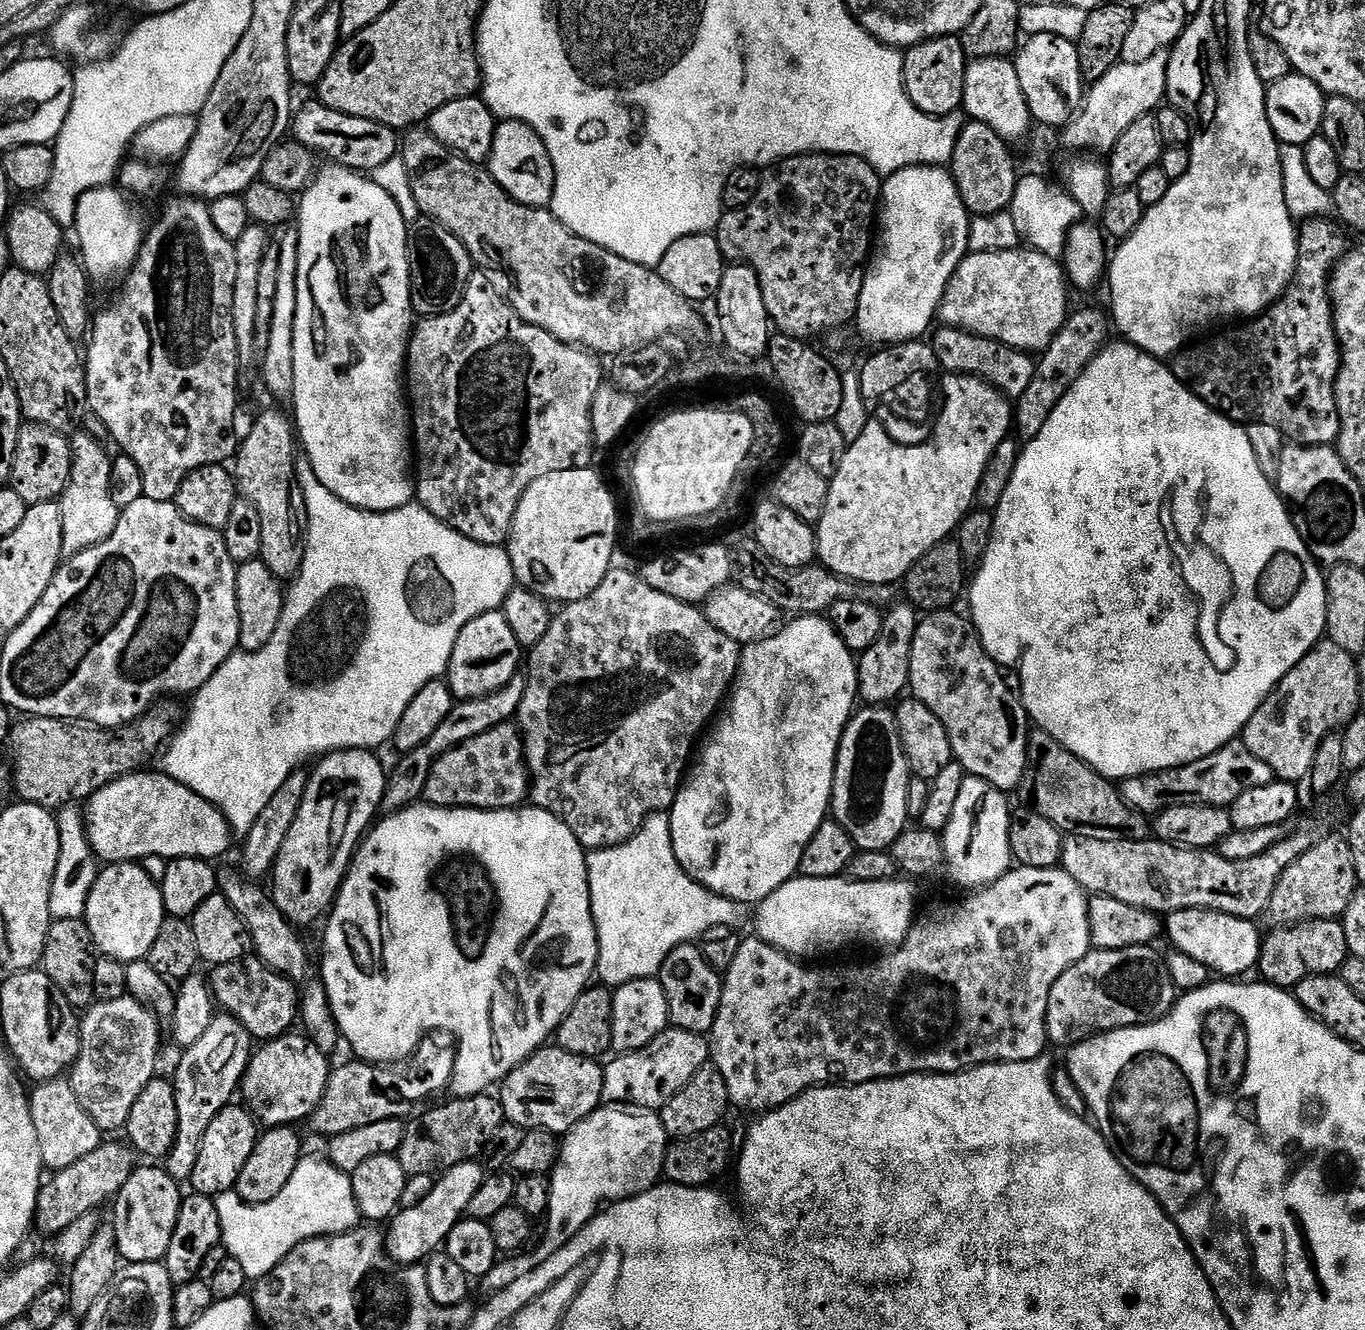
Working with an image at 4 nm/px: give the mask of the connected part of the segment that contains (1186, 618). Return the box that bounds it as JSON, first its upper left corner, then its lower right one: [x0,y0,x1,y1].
[970,342,1328,782]

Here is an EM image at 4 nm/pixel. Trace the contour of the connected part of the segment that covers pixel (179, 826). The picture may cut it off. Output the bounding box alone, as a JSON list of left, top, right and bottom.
[86,770,234,864]

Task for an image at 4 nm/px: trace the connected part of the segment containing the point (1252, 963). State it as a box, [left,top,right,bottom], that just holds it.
[1166,908,1262,978]

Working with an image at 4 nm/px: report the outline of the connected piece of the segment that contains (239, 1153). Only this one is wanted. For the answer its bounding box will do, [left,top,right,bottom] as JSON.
[191,1106,258,1196]

